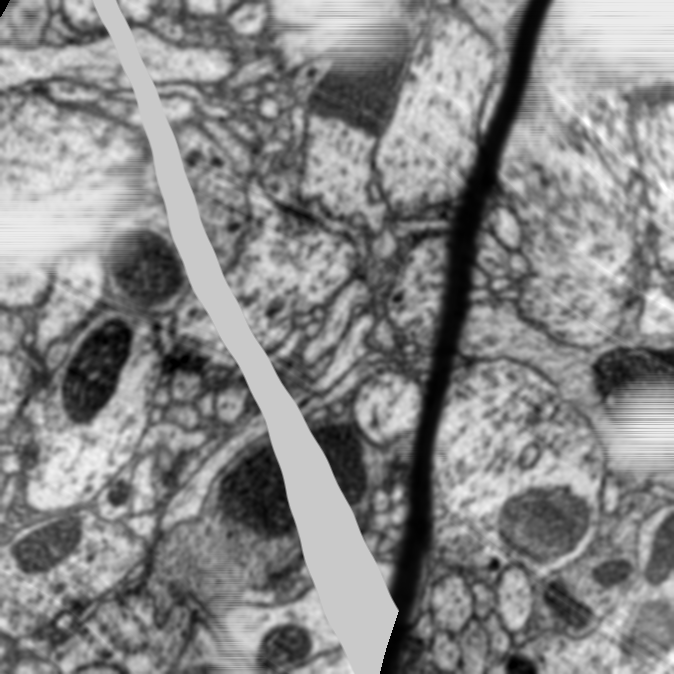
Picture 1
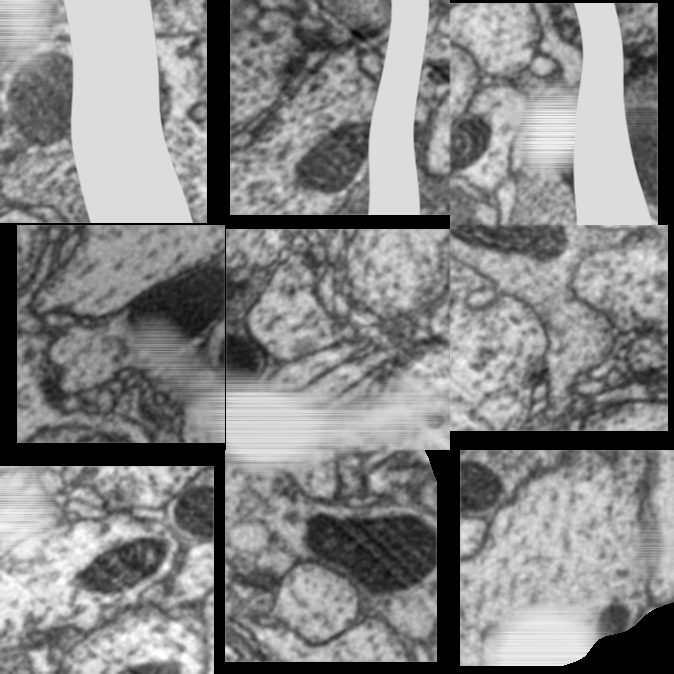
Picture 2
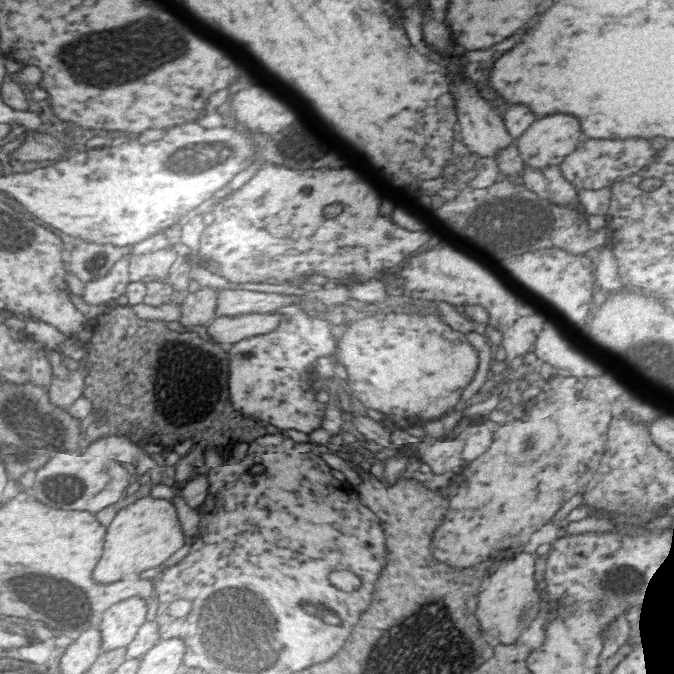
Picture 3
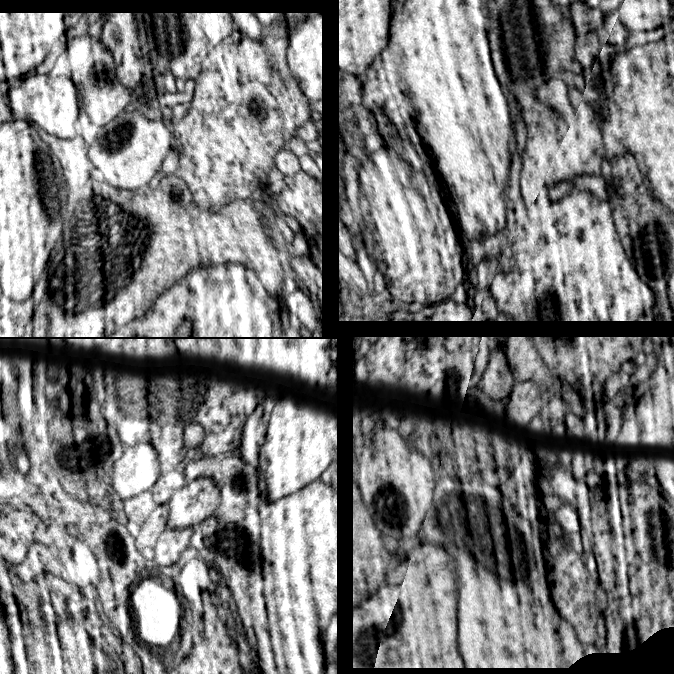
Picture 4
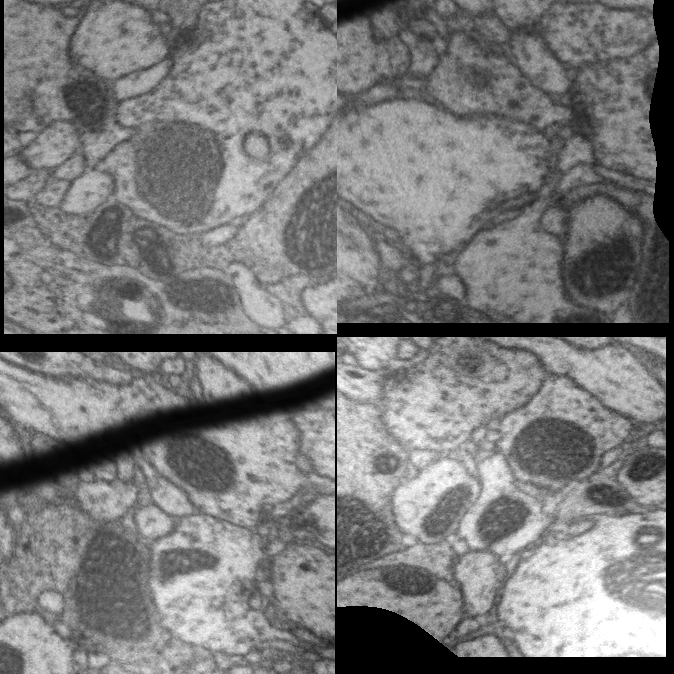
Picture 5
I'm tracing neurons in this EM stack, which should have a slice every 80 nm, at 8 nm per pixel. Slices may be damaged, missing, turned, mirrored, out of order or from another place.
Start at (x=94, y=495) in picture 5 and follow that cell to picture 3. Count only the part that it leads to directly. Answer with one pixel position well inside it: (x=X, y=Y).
(x=199, y=308)

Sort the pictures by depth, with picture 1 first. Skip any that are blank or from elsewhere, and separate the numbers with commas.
1, 2, 3, 4, 5

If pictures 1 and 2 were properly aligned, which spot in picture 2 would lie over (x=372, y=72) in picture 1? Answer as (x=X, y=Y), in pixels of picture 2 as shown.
(x=189, y=302)

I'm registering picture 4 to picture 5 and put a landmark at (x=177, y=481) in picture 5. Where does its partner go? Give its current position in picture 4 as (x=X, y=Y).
(x=537, y=357)

